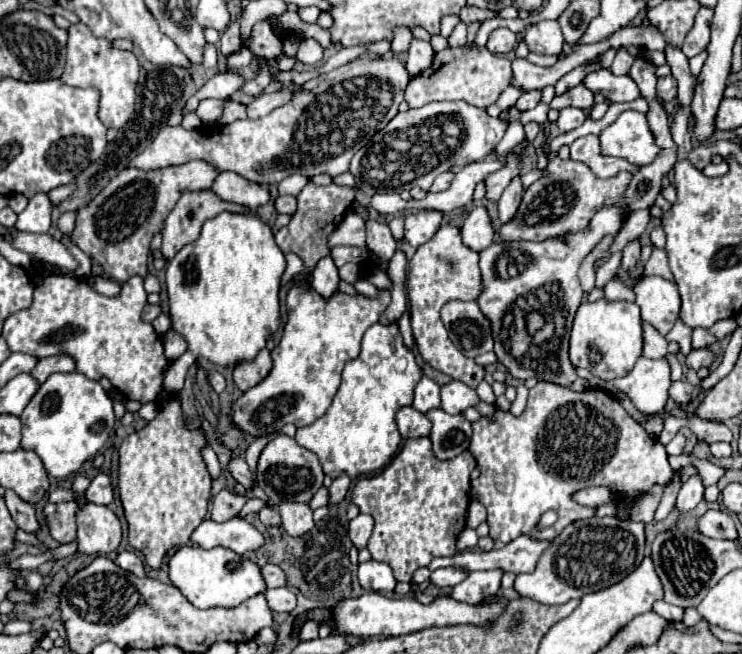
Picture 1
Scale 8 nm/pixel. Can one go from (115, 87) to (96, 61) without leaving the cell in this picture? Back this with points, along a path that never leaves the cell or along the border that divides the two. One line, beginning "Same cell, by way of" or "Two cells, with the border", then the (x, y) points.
Same cell, by way of (103, 76)

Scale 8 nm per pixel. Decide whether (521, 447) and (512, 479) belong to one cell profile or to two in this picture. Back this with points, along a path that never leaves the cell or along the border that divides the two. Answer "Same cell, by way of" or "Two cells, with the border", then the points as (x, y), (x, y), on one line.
Same cell, by way of (511, 478)

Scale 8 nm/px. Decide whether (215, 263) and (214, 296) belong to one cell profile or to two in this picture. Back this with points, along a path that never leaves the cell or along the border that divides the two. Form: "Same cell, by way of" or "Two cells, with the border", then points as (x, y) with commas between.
Same cell, by way of (219, 280)

